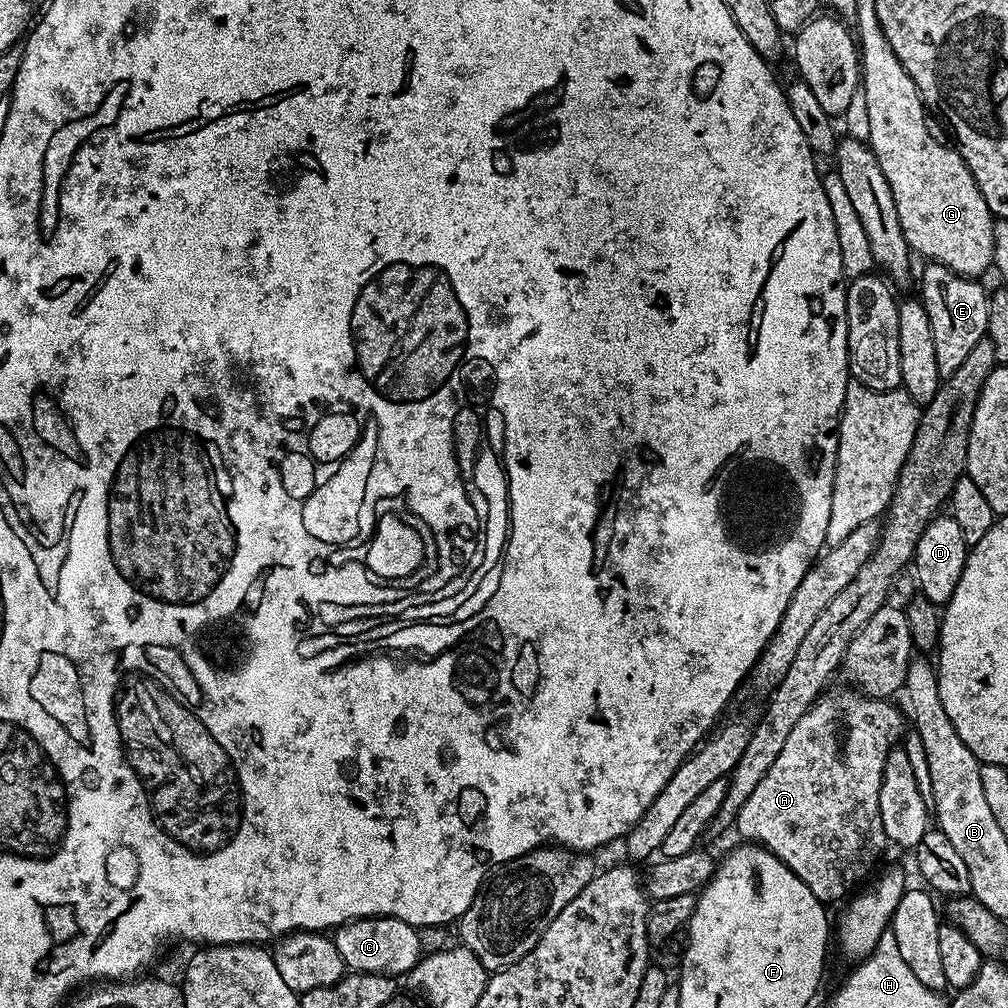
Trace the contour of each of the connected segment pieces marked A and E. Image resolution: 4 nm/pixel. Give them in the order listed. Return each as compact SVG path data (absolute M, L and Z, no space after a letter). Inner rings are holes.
M859 690L848 691L852 692L829 691L827 694L820 696L805 716L798 719L798 724L790 731L790 736L783 743L778 758L775 759L774 764L770 766L770 770L766 771L765 777L762 778L758 786L755 787L753 794L742 806L734 825L735 831L740 831L744 835L743 839L745 841L761 845L774 853L795 876L802 878L802 882L806 882L806 886L810 886L814 898L818 898L821 902L840 899L840 901L843 901L857 887L855 884L875 866L876 859L884 852L886 837L882 826L882 814L878 806L878 790L882 790L882 778L884 777L884 767L888 761L888 754L894 746L901 743L906 731L905 713L897 705L896 709L892 702L888 700L875 700L873 696L866 696Z
M931 262L923 265L924 273L919 273L919 299L930 318L930 330L934 330L934 350L938 354L938 370L941 377L954 374L958 366L970 355L970 350L980 340L985 339L988 330L989 293L984 293L979 279L959 276L941 264Z

